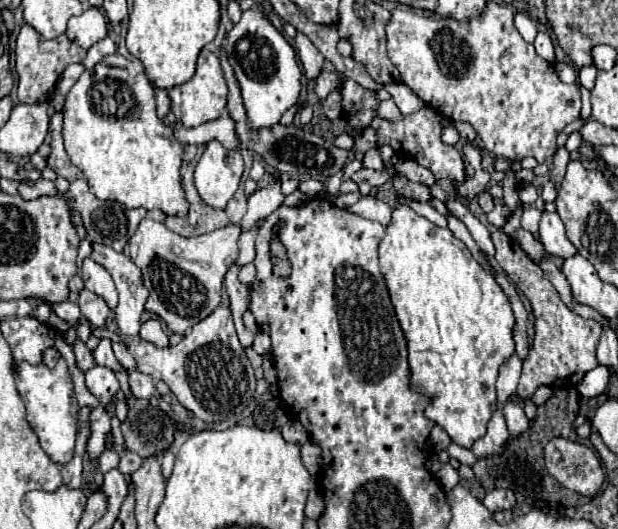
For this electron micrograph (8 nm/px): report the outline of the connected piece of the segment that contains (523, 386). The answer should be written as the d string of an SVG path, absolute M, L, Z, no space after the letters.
M504 231L492 233L492 243L496 247L496 263L498 267L508 275L508 279L528 297L532 311L534 311L534 341L530 345L528 357L524 359L522 377L518 383L516 395L522 399L530 399L532 393L540 385L557 388L573 388L580 385L582 377L598 367L596 361L596 347L600 339L602 327L592 319L582 319L574 311L570 311L564 301L560 299L558 291L552 287L552 283L544 277L542 269L520 249L520 245L508 237Z

